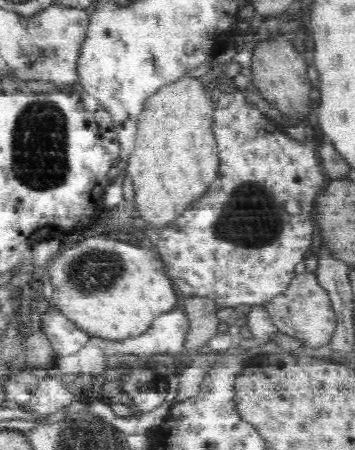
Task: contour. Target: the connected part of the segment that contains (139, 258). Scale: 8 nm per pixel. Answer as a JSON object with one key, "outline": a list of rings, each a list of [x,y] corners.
{"outline":[[[102,233],[95,234],[92,237],[87,235],[74,245],[64,245],[60,249],[59,255],[56,255],[54,259],[48,262],[47,271],[50,275],[50,281],[52,282],[53,291],[49,294],[50,301],[55,303],[55,306],[62,310],[68,317],[80,328],[89,333],[91,336],[100,337],[102,339],[110,340],[123,340],[133,338],[134,336],[144,333],[151,325],[154,319],[160,314],[172,311],[178,303],[178,295],[176,295],[176,288],[174,288],[173,281],[170,280],[167,265],[162,261],[155,249],[145,247],[144,245],[138,247],[138,245],[132,245],[132,243],[126,243],[126,241],[114,241],[110,237],[106,237]]]}

